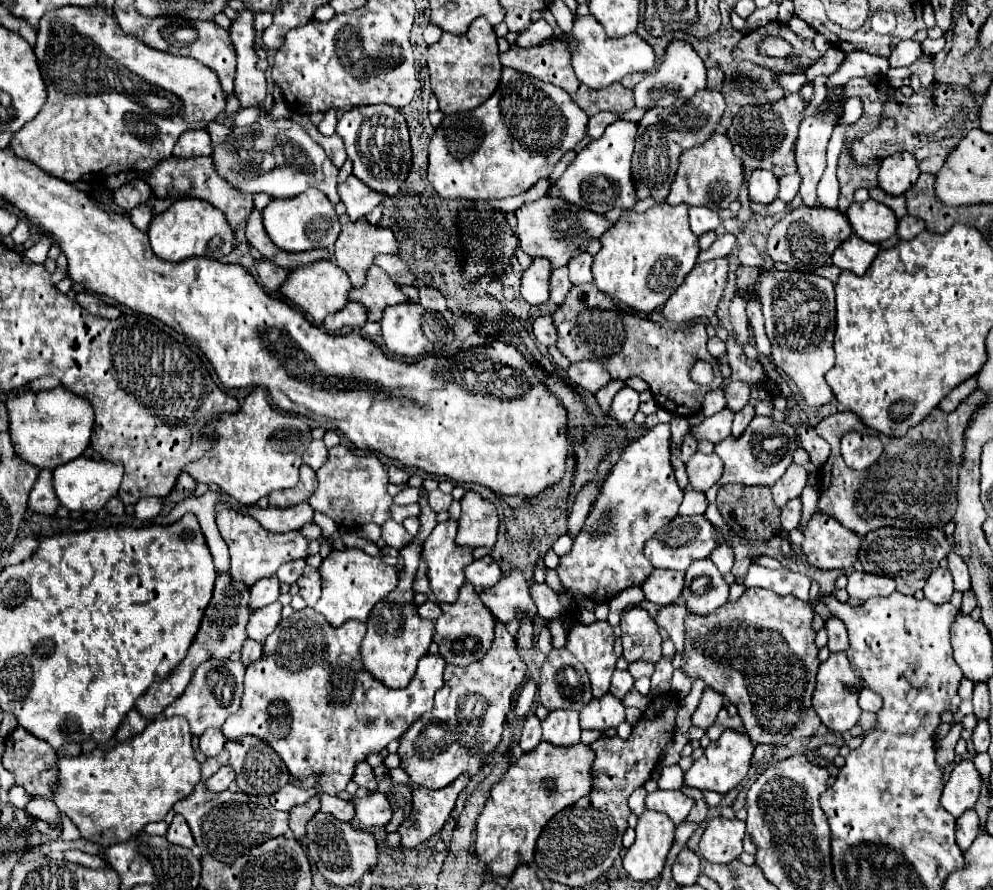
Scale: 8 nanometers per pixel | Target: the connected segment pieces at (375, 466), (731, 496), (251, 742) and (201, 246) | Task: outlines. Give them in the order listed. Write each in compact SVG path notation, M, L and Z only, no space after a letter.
M337 444L329 450L329 460L317 470L319 486L309 498L313 510L327 514L341 528L357 528L361 524L373 522L383 524L391 518L390 507L393 497L387 492L389 484L387 466L375 454L353 454L347 446Z
M727 484L719 488L717 494L717 506L725 520L725 524L731 528L731 532L739 534L747 542L763 544L779 536L781 524L779 524L779 508L775 506L771 498L771 490L767 486L735 486Z
M243 736L239 740L227 740L225 750L229 752L229 764L233 766L237 774L239 790L245 794L263 794L271 796L273 792L281 790L289 782L289 770L283 766L283 760L277 756L277 752L261 738L257 736Z
M179 198L171 208L153 216L151 226L147 230L153 252L171 262L181 262L191 256L207 256L213 260L221 260L233 250L235 230L229 226L225 214L215 210L207 200L199 198Z

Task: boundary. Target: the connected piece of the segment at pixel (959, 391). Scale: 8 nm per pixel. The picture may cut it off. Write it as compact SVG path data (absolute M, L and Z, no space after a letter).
M973 376L973 378L965 380L963 384L959 384L949 396L945 396L945 398L939 402L939 408L945 410L945 412L953 412L953 410L955 410L975 388L977 388L977 378Z

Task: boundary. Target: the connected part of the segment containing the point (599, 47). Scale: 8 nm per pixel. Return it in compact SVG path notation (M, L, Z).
M593 14L577 16L573 20L573 28L563 34L555 34L555 38L563 40L571 52L571 66L577 78L589 88L605 88L611 82L619 82L625 74L631 72L649 72L655 66L653 48L639 36L627 34L623 38L609 38L599 22L595 22Z

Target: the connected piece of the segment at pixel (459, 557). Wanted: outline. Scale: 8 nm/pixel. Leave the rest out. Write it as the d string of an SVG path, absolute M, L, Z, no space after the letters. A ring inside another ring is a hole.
M455 520L439 522L435 526L433 534L423 544L423 558L427 562L427 578L429 578L429 584L431 584L431 590L433 590L433 596L437 602L455 602L457 600L459 588L465 582L463 568L473 562L473 548L455 544L455 534L457 534Z

